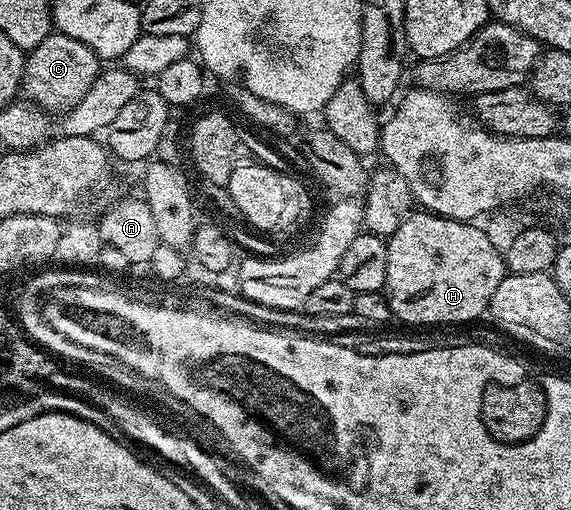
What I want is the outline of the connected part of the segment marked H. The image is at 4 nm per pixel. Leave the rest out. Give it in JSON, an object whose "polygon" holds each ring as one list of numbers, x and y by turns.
{"polygon":[[417,210,387,238,387,276,383,292,397,320,405,324,427,324,423,326,465,326,488,313,491,294,495,294,499,282,503,282,507,269,502,249,497,249,492,238,477,226,473,222,449,220,435,212]]}

